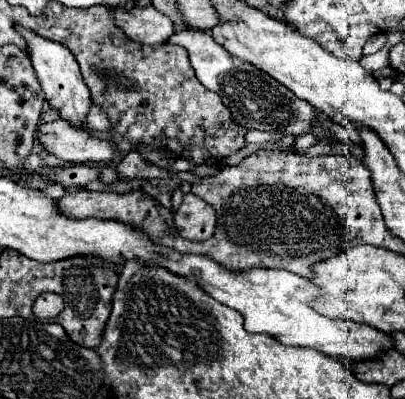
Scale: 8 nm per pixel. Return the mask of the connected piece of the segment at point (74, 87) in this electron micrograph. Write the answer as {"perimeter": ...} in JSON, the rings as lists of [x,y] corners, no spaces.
{"perimeter":[[[16,25],[16,31],[26,39],[28,55],[30,55],[32,67],[36,71],[36,77],[42,85],[42,91],[46,95],[46,101],[52,107],[60,109],[62,119],[70,121],[74,127],[82,127],[82,119],[86,117],[88,105],[90,105],[90,91],[88,91],[88,85],[84,83],[84,79],[80,75],[80,69],[78,69],[78,63],[74,59],[72,51],[68,51],[68,47],[64,47],[62,43],[56,43],[56,41],[50,41],[50,39],[36,35],[34,31],[30,31],[26,27]]]}

